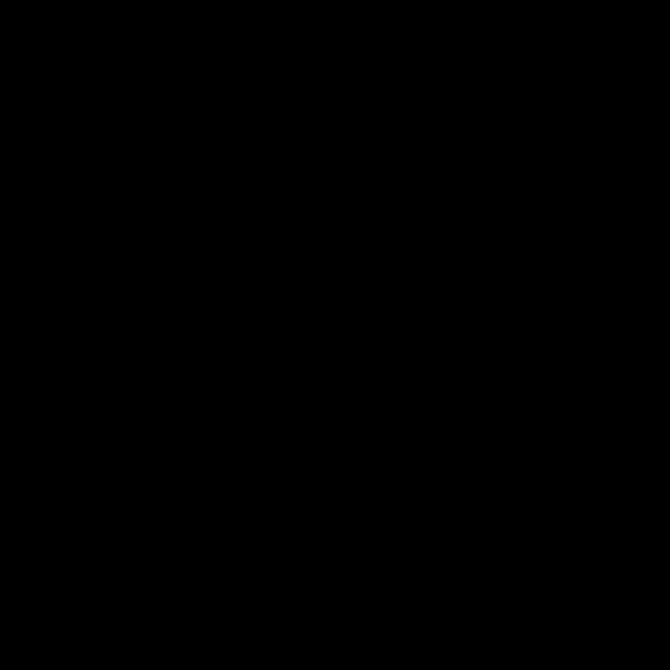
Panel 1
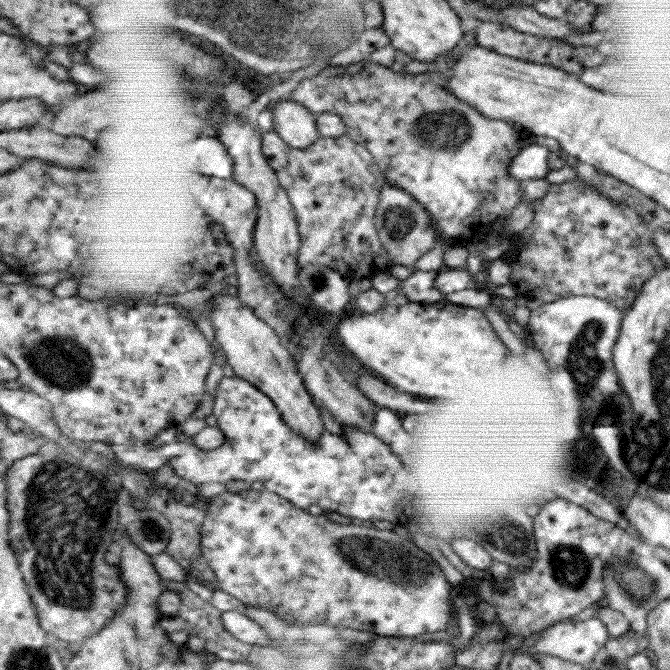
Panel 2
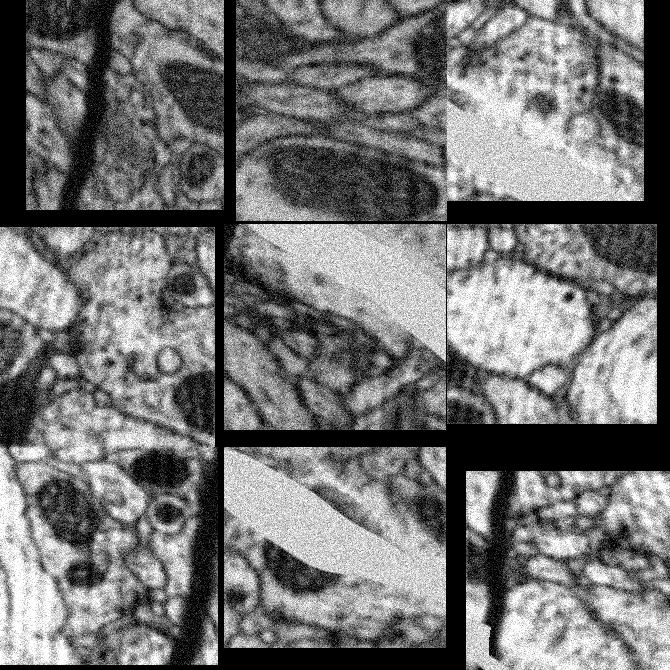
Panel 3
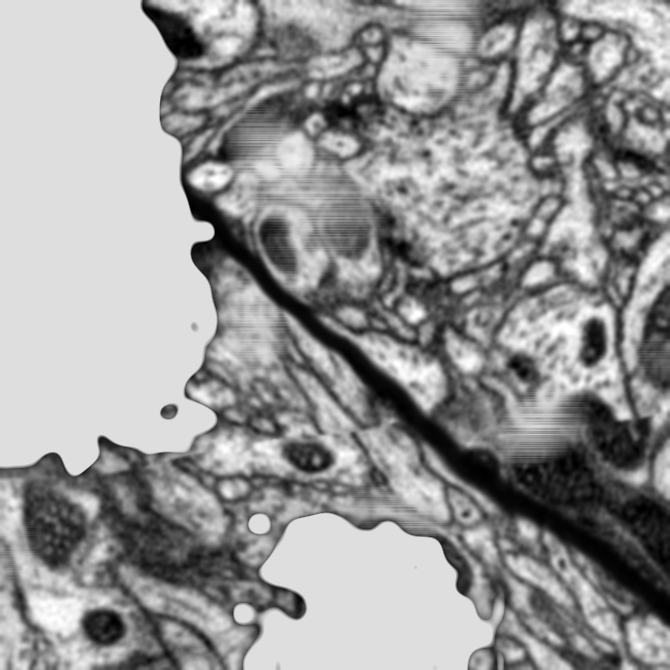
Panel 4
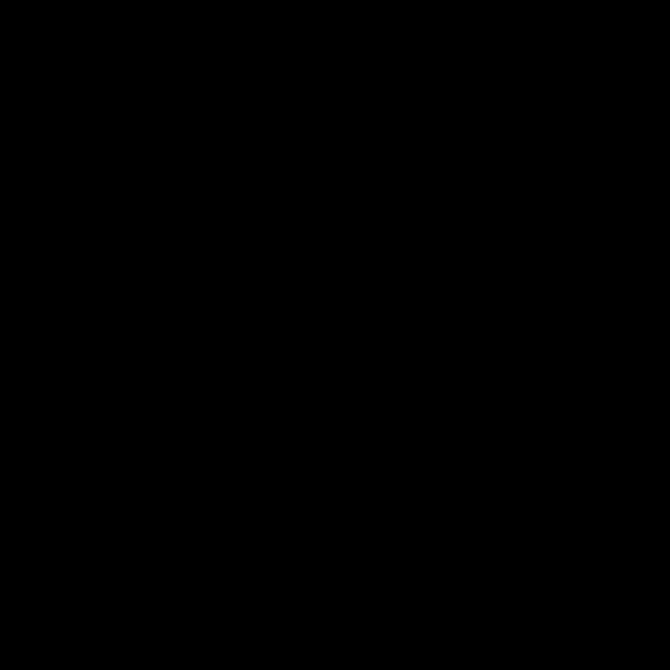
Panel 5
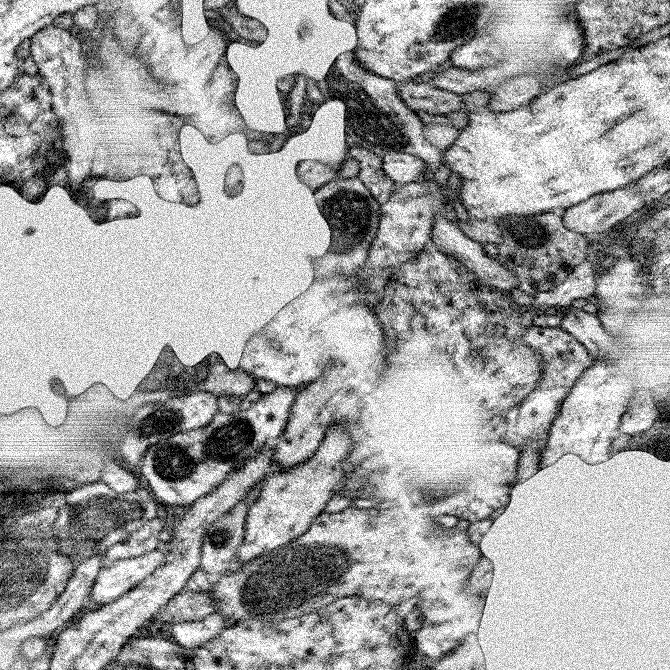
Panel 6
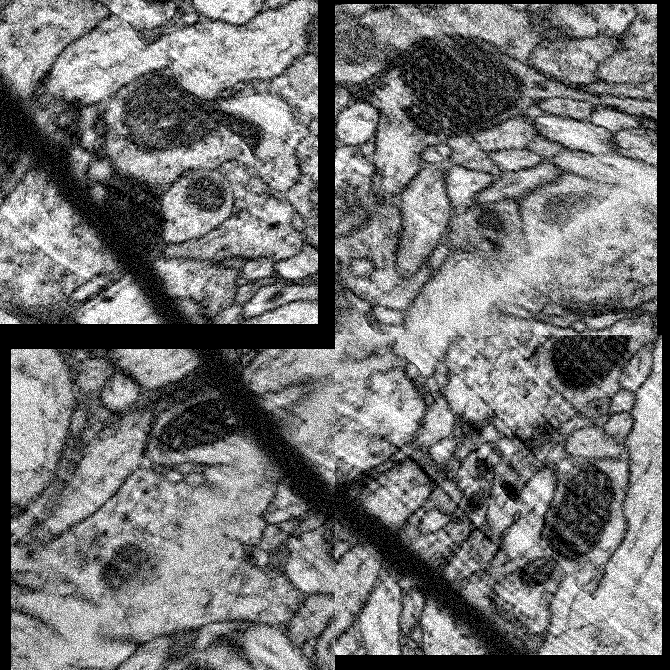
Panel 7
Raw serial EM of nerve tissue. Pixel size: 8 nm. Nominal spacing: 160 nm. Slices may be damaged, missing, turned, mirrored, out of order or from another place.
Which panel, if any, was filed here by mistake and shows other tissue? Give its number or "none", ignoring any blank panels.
none

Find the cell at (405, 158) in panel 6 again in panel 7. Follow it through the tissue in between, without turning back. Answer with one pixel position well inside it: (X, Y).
(462, 181)

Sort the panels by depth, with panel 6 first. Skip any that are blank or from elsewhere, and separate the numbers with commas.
6, 4, 2, 7, 3

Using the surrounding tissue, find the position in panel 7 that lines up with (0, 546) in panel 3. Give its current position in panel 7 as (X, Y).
(637, 560)

